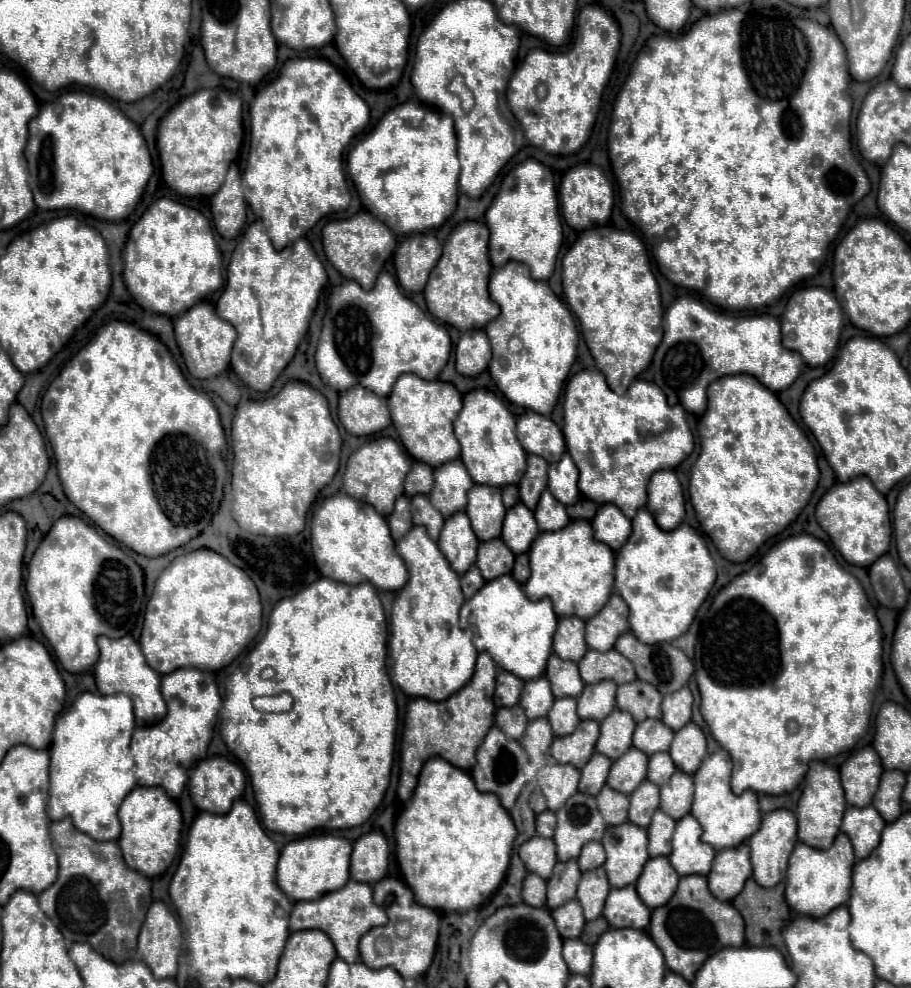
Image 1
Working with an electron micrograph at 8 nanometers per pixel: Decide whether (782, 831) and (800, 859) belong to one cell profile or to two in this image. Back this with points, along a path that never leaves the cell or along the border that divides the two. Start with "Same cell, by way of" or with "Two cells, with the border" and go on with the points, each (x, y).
Two cells, with the border (784, 881), (787, 877), (790, 855), (792, 854), (792, 851), (794, 850), (794, 847), (796, 846), (796, 843), (798, 841)

